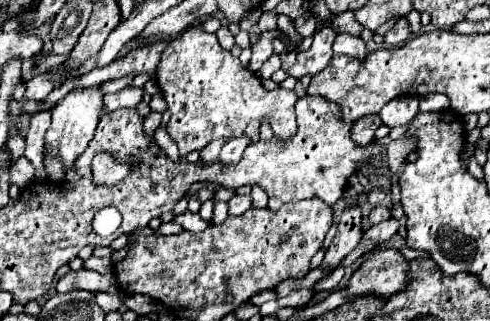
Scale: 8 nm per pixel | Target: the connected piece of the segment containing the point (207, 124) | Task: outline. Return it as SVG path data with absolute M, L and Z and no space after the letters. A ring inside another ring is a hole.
M201 24L187 28L169 42L157 68L157 86L171 110L167 130L179 144L181 156L203 150L217 138L245 132L251 120L263 120L265 116L275 136L287 140L295 134L295 102L299 96L283 88L275 88L273 92L265 90L257 74L243 68L231 52L219 46L215 34L203 32Z

